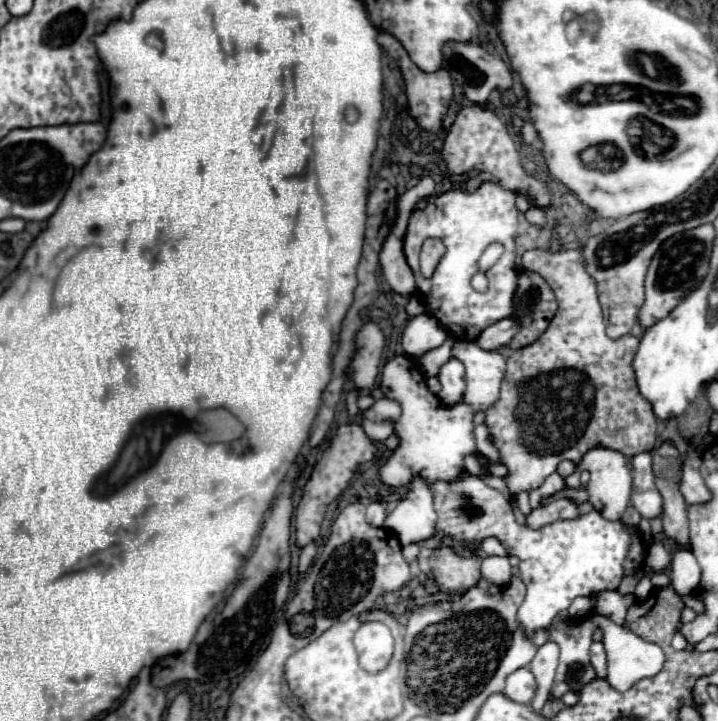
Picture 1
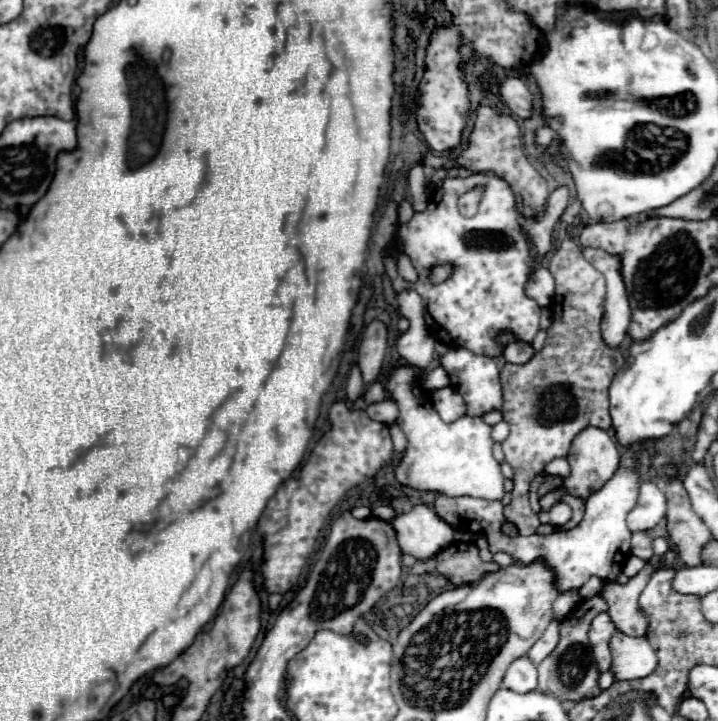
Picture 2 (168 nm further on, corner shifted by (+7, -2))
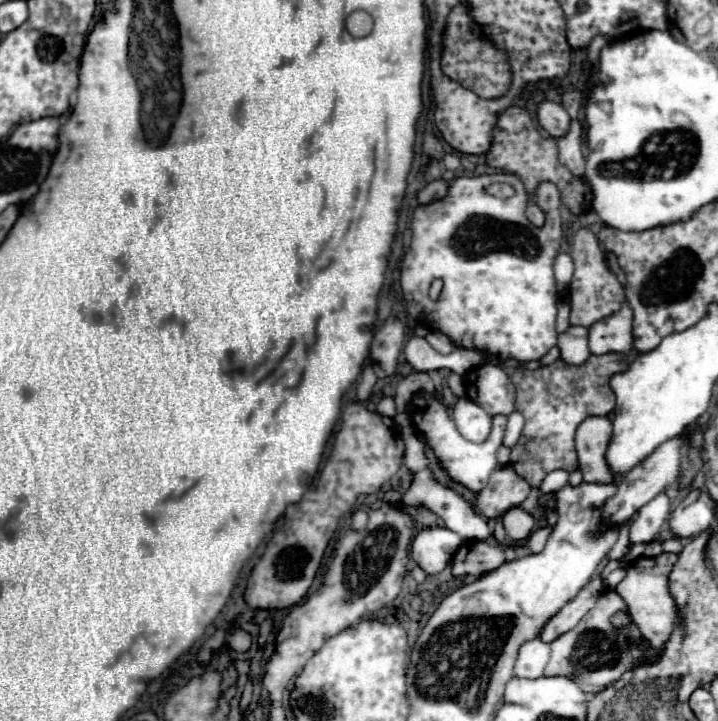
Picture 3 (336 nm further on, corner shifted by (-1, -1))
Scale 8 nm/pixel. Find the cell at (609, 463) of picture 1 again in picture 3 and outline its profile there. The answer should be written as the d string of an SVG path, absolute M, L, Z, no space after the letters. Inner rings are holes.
M586 418L576 430L576 452L584 482L612 484L614 472L606 460L606 450L612 440L610 418Z

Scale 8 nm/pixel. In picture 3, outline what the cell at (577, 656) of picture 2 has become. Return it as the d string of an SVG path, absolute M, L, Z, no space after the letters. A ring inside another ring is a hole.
M606 590L604 594L600 594L596 606L578 622L578 626L562 634L558 640L554 640L552 656L544 670L544 676L566 676L582 688L588 686L608 688L626 670L636 668L640 658L648 658L650 662L656 662L660 656L656 656L654 650L644 652L638 646L638 628L634 624L624 630L618 630L610 624L610 616L618 610L626 610L626 604L614 590Z

